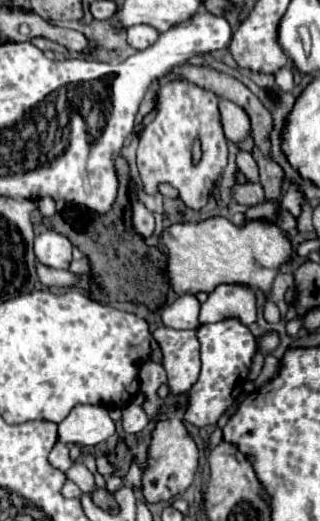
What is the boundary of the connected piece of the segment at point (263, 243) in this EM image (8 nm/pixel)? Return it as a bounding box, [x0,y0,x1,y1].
[148,216,294,296]

